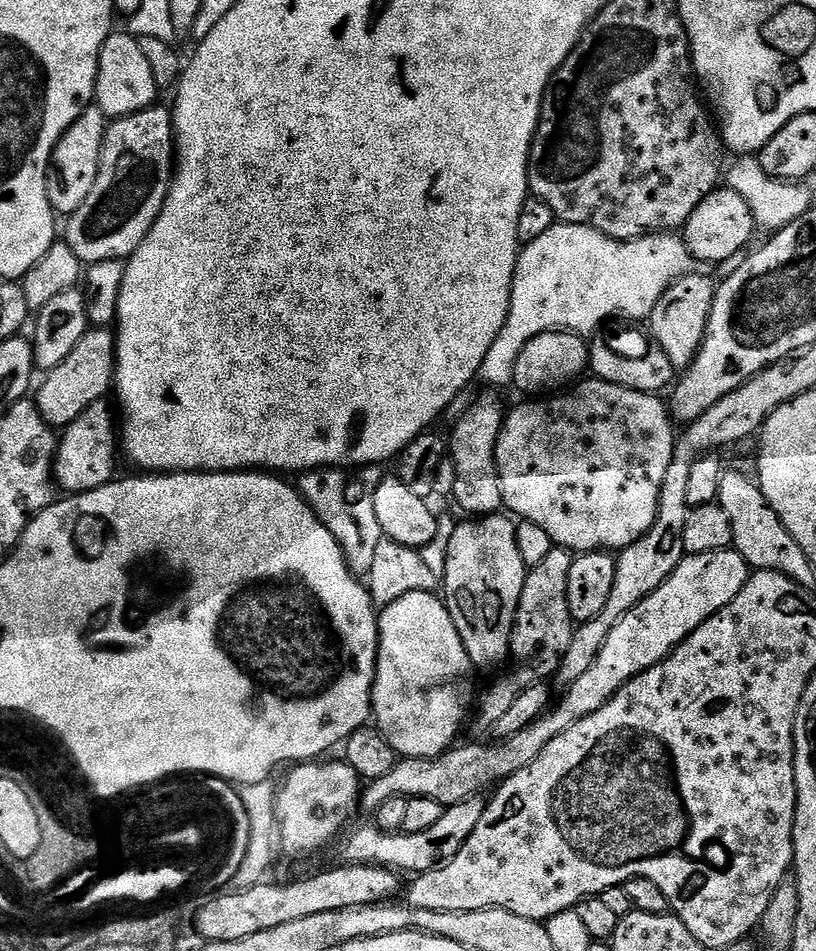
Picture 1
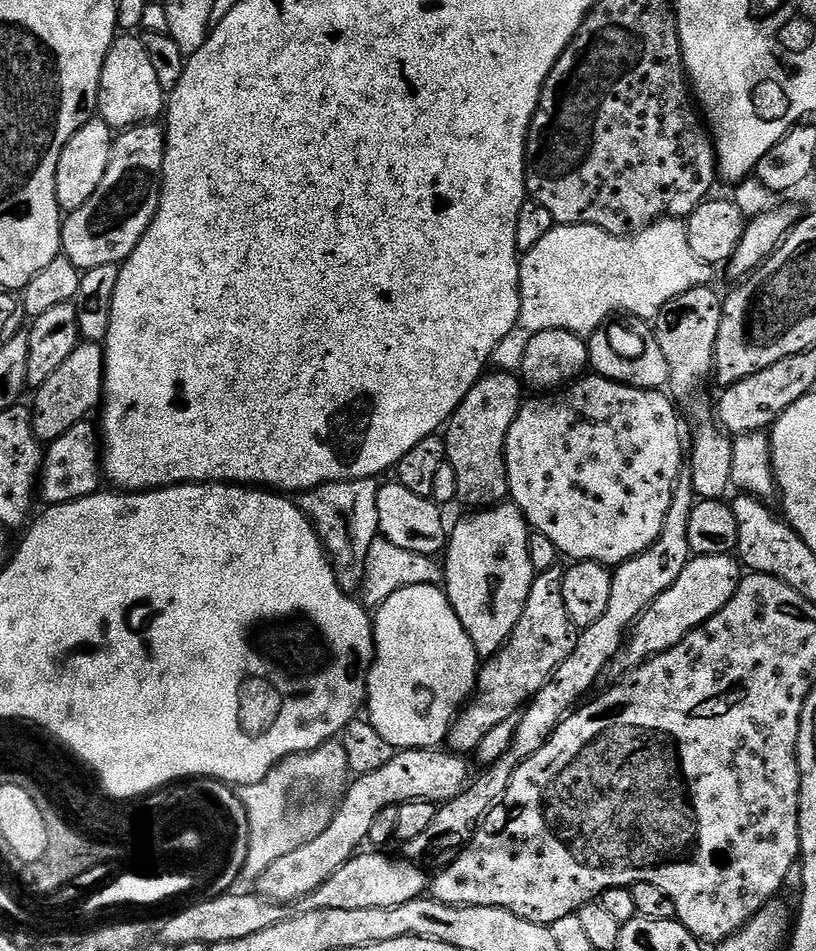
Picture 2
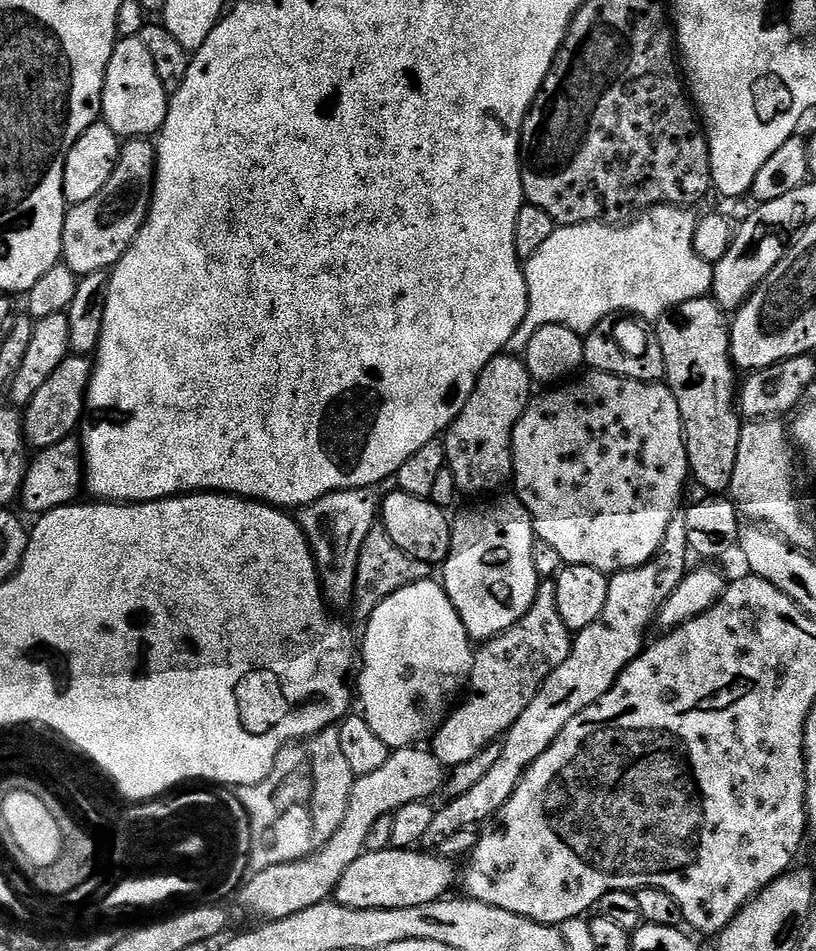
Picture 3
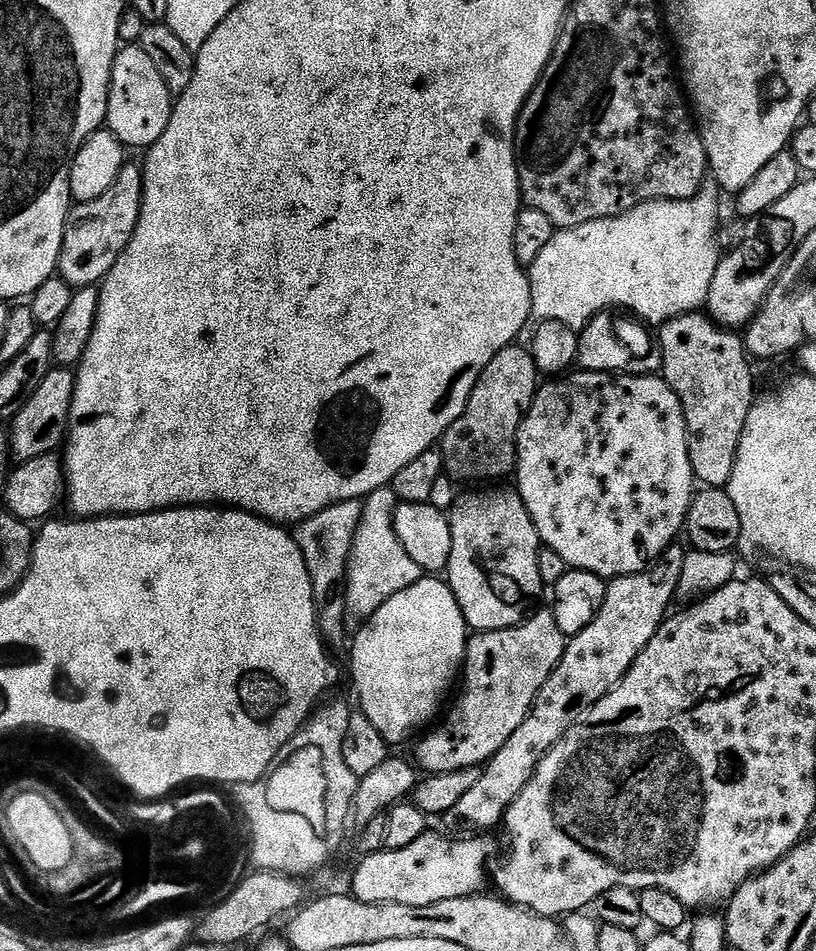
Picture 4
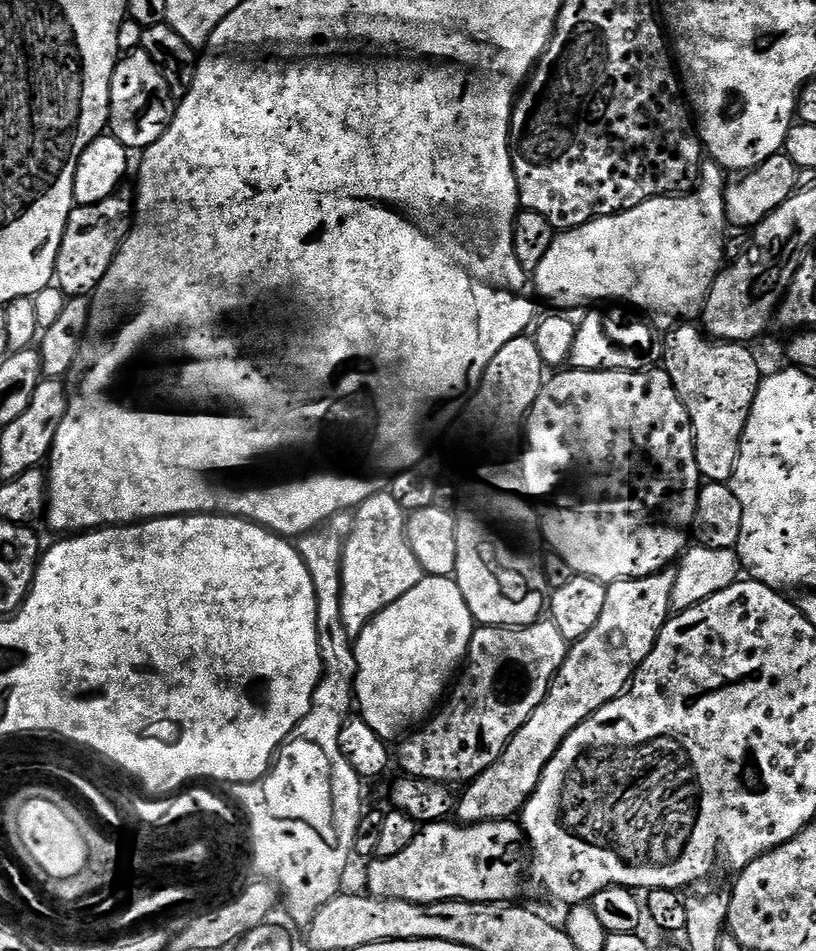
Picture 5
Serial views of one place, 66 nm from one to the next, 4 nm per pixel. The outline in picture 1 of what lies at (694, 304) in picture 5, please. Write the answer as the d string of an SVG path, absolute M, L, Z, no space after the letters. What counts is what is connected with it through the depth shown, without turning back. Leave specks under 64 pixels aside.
M563 222L553 224L550 230L546 230L546 234L542 234L542 238L538 238L532 244L524 244L522 251L519 253L516 261L516 274L512 278L512 305L508 308L508 321L504 323L504 329L500 331L500 335L496 337L496 341L490 346L490 350L486 354L486 358L480 367L478 373L479 379L481 381L484 379L486 383L493 384L496 388L509 387L509 385L512 384L512 371L516 365L518 354L534 339L535 336L542 334L543 332L563 330L566 332L574 332L588 338L593 335L591 332L594 331L603 320L608 320L611 316L618 315L623 308L625 308L625 310L636 320L642 319L643 316L644 319L651 317L654 306L658 303L661 296L664 295L668 285L671 284L673 280L685 275L685 273L689 271L688 262L690 263L688 247L685 244L685 241L676 234L649 234L641 236L639 240L621 242L619 240L613 240L610 236L605 236L603 232L592 226L585 226L583 224L566 224Z

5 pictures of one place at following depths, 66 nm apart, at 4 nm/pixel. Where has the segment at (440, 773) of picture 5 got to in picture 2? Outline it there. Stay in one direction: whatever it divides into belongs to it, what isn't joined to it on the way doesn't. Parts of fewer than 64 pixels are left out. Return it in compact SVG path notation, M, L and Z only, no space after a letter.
M544 572L541 576L539 573L528 590L524 612L505 640L503 648L495 656L483 661L476 678L478 695L452 721L447 747L461 754L475 753L476 747L490 730L503 720L511 721L537 692L544 689L560 664L572 655L572 631L574 625L566 614L566 602L562 598L561 573Z

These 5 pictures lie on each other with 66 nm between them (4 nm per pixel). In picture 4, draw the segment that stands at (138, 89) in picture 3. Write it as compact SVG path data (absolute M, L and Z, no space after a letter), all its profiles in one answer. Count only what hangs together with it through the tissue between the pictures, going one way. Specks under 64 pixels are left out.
M139 43L121 47L112 63L108 83L107 131L116 135L121 144L129 149L147 150L158 142L158 138L162 138L162 134L166 134L173 107L174 93L166 86L166 82L162 82L162 74L158 74L146 50L142 50Z

